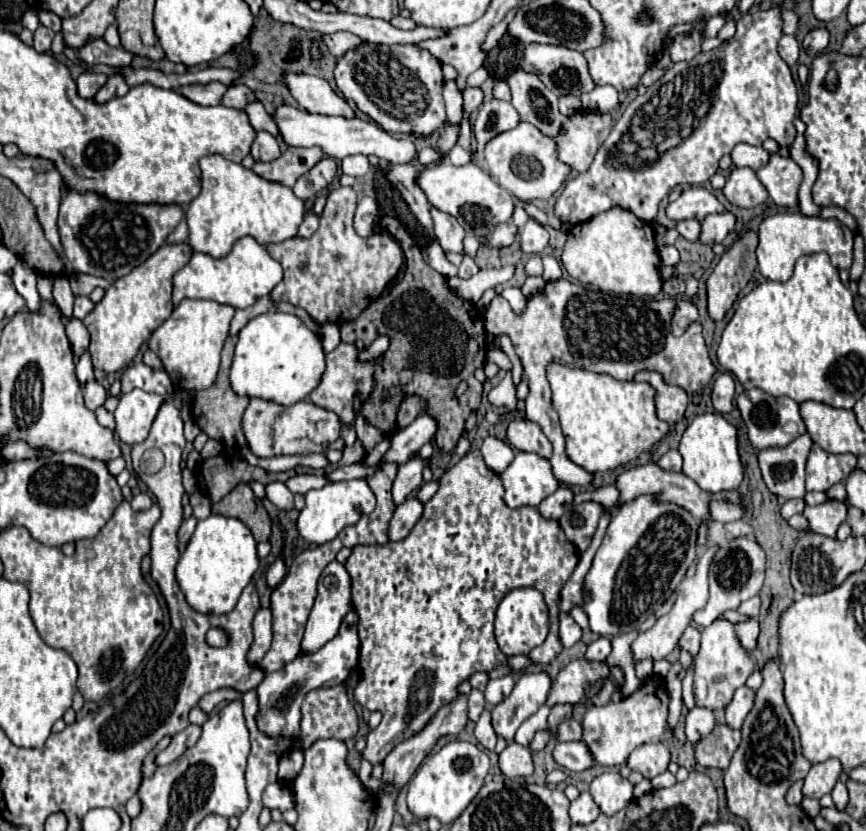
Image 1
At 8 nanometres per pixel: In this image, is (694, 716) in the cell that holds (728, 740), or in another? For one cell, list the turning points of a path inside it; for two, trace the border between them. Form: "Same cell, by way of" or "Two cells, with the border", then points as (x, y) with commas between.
Two cells, with the border (693, 744), (709, 735), (710, 731), (715, 727), (717, 720)

